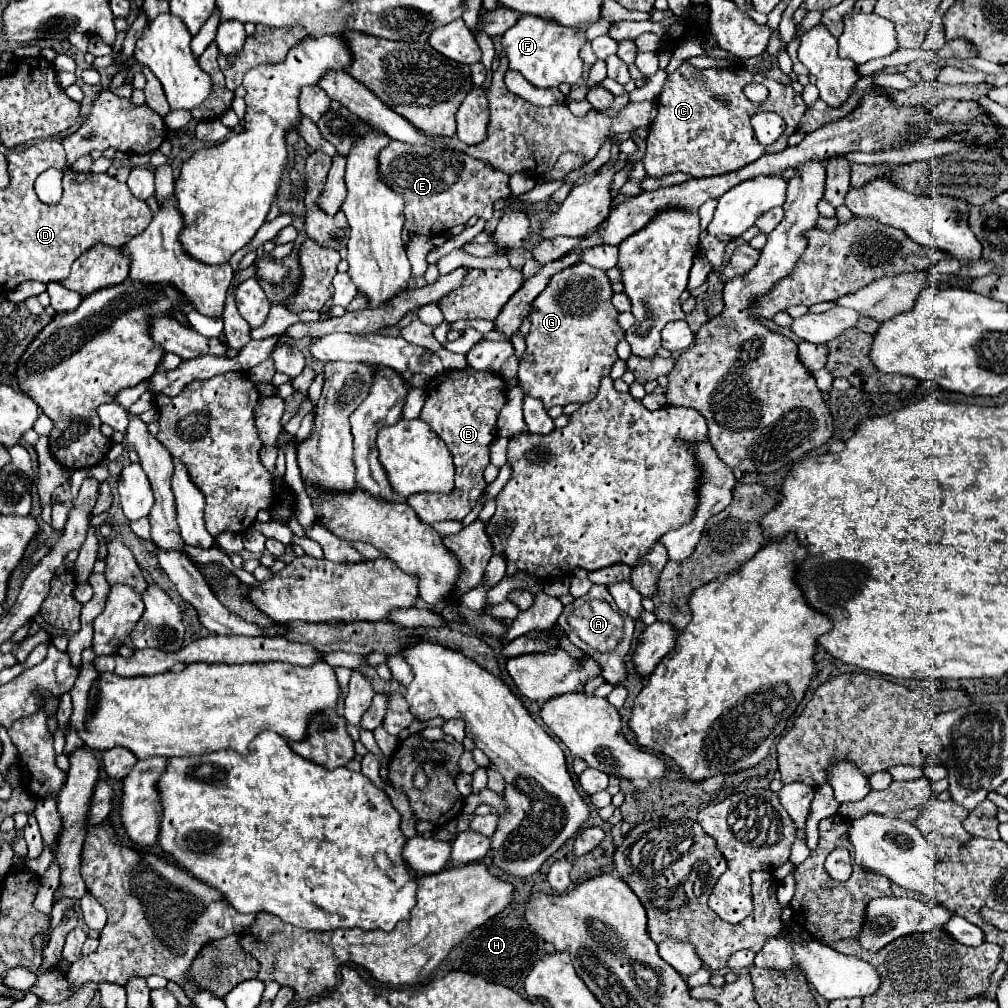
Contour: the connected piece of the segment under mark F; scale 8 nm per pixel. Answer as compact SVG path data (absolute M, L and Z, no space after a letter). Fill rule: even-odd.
M521 15L517 25L503 33L501 45L511 71L519 71L525 81L535 87L559 87L561 83L575 85L583 77L583 61L579 49L585 41L585 33L577 33L573 27L553 25L551 21L541 21L539 17Z

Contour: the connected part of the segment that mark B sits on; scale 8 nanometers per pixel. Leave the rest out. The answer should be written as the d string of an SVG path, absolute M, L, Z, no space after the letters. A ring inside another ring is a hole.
M465 367L461 371L443 371L441 375L433 377L427 385L427 399L421 411L421 419L427 421L433 431L445 441L449 453L453 455L453 463L455 463L455 487L451 493L415 493L407 499L407 503L413 507L413 511L417 513L417 517L423 523L435 523L435 521L447 521L447 519L455 519L461 521L479 501L479 495L485 489L485 481L483 481L483 471L489 465L489 445L493 443L495 435L497 435L497 415L501 411L501 407L507 401L507 383L503 381L503 377L499 373L493 371L477 371L471 367Z

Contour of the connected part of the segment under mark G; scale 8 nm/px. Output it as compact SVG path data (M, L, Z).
M587 263L573 265L569 269L563 269L561 273L553 275L549 285L543 289L543 293L533 301L531 305L531 329L525 335L525 355L519 361L517 369L517 381L519 387L539 399L545 409L551 409L555 405L567 405L567 403L587 403L597 395L601 377L607 377L611 371L611 365L617 361L617 341L625 337L625 333L617 325L617 309L611 305L611 285L605 275L605 271L595 269Z

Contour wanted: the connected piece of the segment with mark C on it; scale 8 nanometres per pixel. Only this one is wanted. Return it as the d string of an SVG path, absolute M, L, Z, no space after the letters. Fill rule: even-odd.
M683 63L669 73L663 93L657 97L657 117L651 123L647 153L643 157L645 171L649 177L663 177L677 171L691 177L713 177L737 171L757 161L761 155L783 151L805 109L807 105L803 97L789 85L781 85L769 77L751 73L741 65L699 71L693 65ZM751 81L767 85L769 97L763 103L753 103L745 97L743 87ZM759 111L773 111L785 119L785 135L771 145L761 145L753 133L751 117Z

